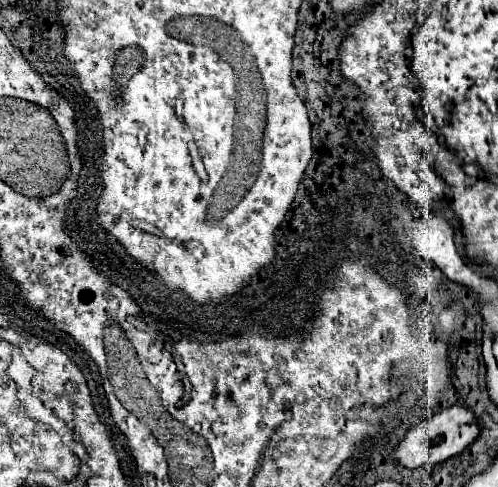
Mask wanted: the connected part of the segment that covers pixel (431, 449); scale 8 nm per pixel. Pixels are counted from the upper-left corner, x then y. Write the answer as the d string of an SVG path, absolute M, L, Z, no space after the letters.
M454 405L450 409L444 409L436 415L432 415L430 419L422 421L420 425L412 427L406 437L400 441L400 445L396 447L394 455L398 459L400 465L404 467L422 467L428 463L442 463L454 455L460 455L462 451L466 451L470 445L474 445L474 441L480 437L482 427L478 425L478 417L474 411L470 411L464 405Z

